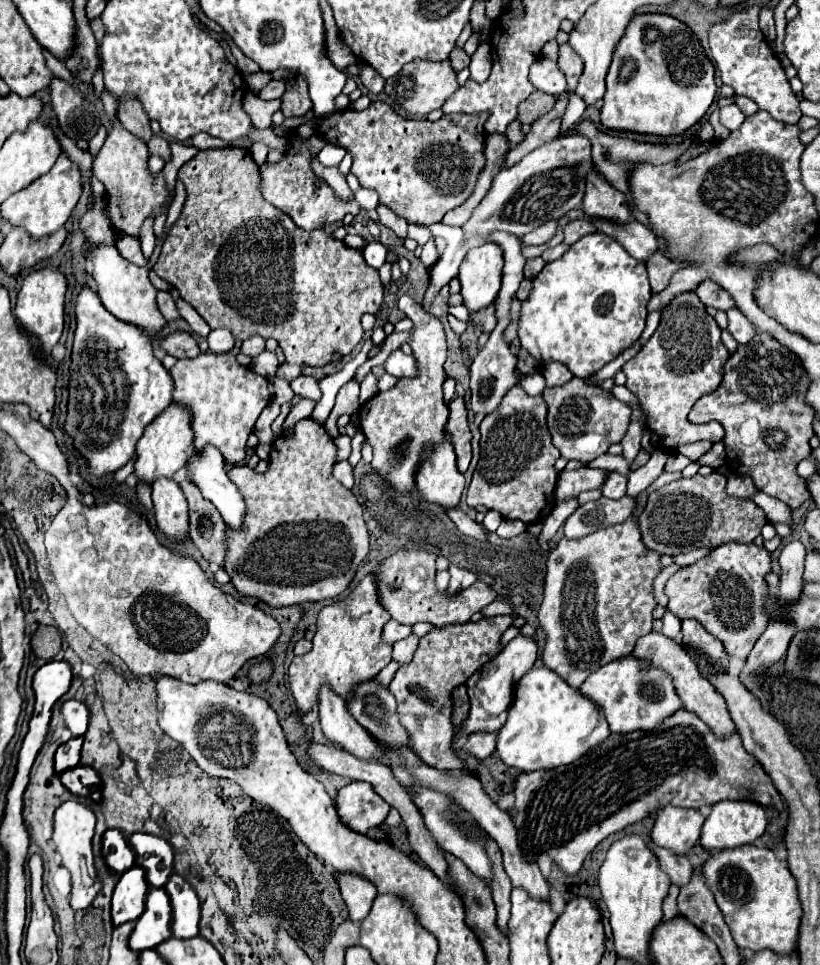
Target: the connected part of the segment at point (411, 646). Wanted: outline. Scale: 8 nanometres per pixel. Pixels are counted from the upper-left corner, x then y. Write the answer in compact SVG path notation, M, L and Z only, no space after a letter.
M410 634L408 638L398 640L398 642L394 644L392 658L394 658L396 662L400 662L400 664L408 664L408 662L412 660L412 656L414 656L416 648L418 648L418 638L416 638L414 634Z

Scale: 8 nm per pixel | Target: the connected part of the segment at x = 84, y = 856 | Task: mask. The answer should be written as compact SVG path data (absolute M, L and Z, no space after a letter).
M68 800L64 802L56 814L54 814L54 834L52 840L58 846L58 852L62 856L62 866L66 866L72 872L72 908L74 910L84 910L88 904L94 902L94 898L102 890L102 880L96 872L94 866L94 854L92 854L92 836L96 828L96 814L90 806L78 802L78 800Z

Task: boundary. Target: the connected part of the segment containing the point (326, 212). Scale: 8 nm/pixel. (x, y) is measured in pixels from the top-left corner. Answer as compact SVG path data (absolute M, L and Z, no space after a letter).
M296 132L288 138L288 152L284 158L276 164L264 162L260 164L260 192L264 200L286 212L302 230L312 232L316 228L322 228L324 224L332 224L342 220L346 214L358 214L360 206L356 200L342 200L334 194L334 190L312 172L312 158L324 148L326 142L320 136L300 138Z

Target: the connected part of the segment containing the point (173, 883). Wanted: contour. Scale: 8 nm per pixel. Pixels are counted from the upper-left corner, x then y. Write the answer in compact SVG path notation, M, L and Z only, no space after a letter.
M172 874L164 888L172 900L172 910L174 910L172 934L176 938L184 938L184 940L198 936L200 900L198 900L194 888L180 874Z

